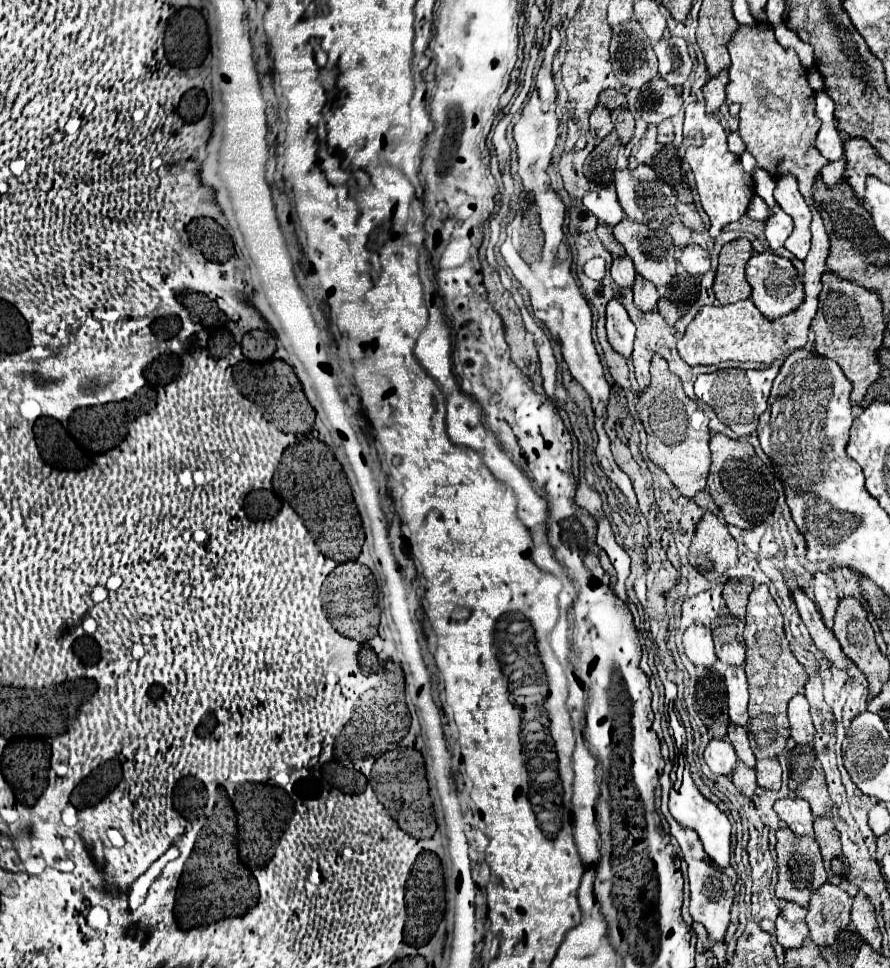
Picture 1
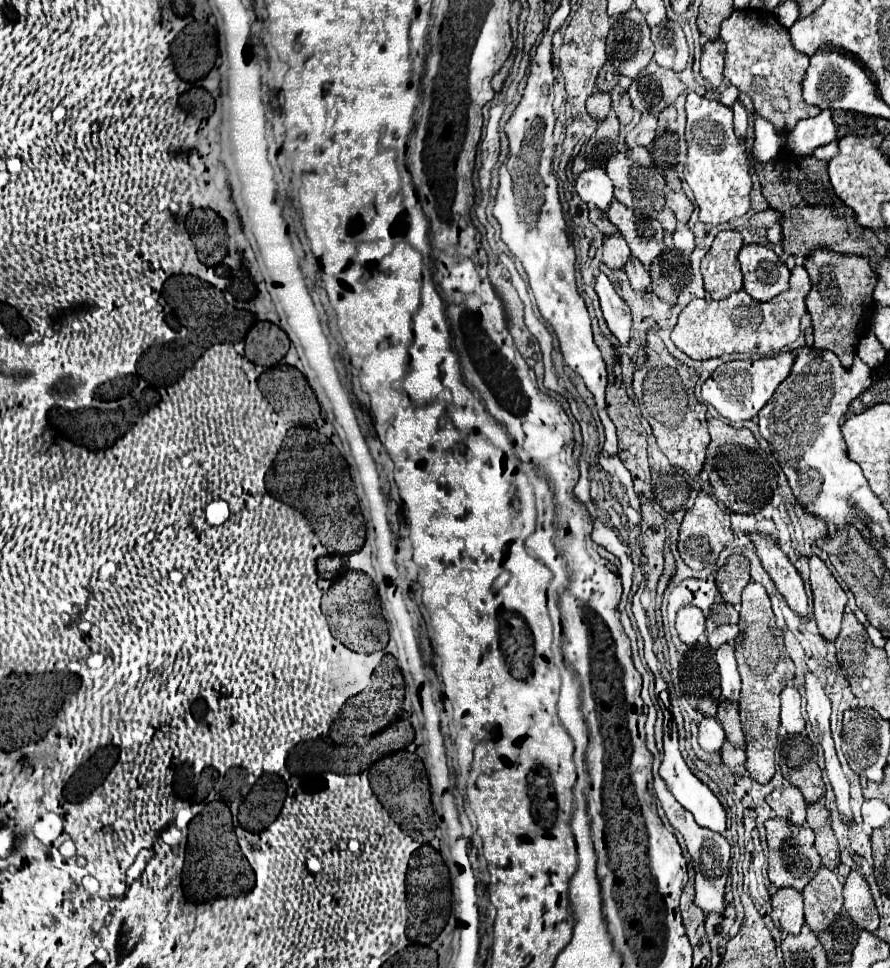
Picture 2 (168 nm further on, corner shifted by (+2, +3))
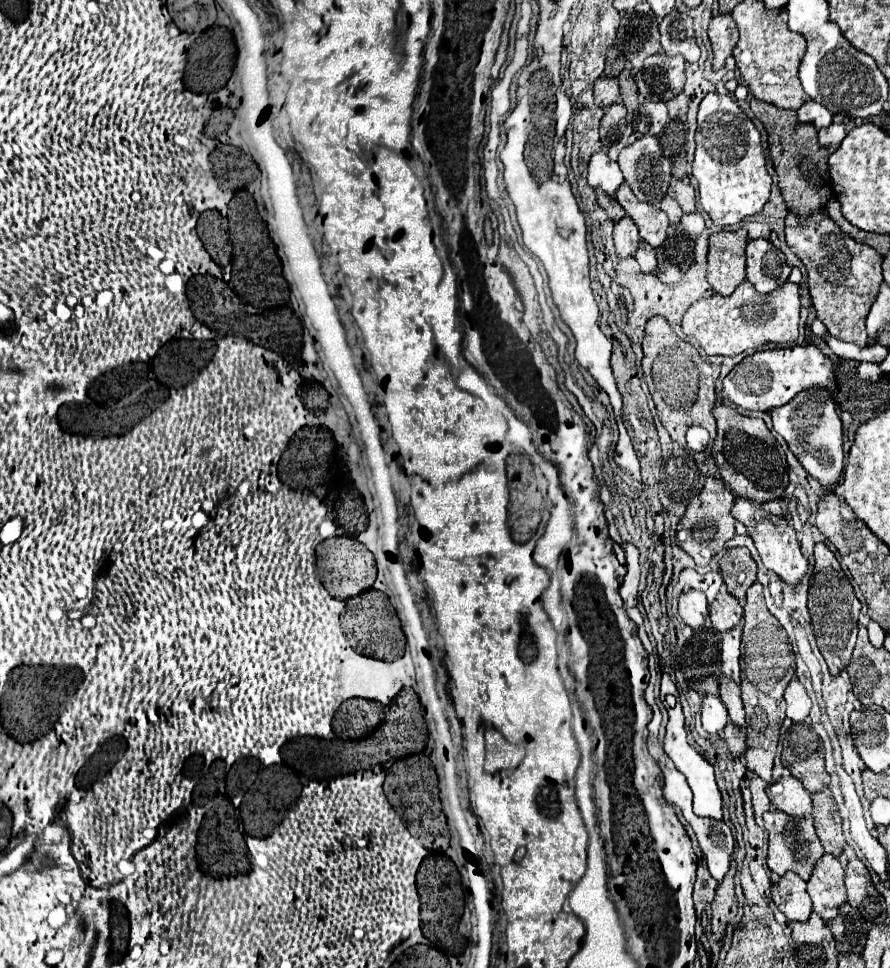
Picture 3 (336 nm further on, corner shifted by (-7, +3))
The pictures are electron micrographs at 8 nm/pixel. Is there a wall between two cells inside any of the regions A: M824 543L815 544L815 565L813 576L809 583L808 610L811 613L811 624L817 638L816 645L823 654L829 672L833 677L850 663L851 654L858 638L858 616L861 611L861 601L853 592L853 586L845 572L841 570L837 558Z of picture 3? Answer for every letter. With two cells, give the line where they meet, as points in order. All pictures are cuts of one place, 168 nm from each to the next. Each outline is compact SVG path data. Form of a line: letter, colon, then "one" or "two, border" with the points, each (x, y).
A: one

